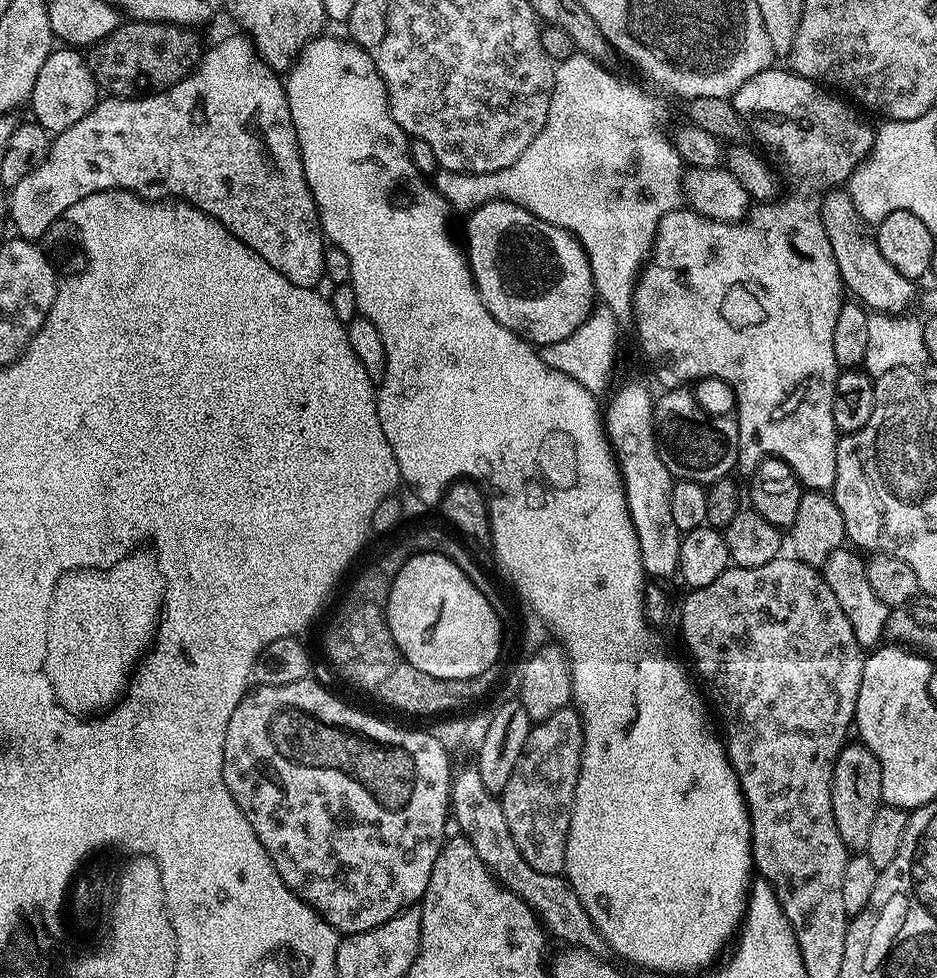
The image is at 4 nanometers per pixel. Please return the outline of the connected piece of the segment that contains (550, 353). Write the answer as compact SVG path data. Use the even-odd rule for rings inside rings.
M593 307L592 313L585 318L582 326L578 326L578 330L574 330L574 334L570 334L570 338L543 345L542 355L546 366L586 386L588 392L607 393L608 383L612 380L612 367L616 364L616 324L618 318L609 308Z

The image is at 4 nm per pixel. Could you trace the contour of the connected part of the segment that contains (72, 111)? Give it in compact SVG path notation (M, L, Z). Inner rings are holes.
M72 46L57 47L42 62L42 70L38 70L38 82L34 82L34 90L30 97L30 109L34 115L35 123L40 124L49 132L65 132L86 118L90 110L98 103L98 89L96 79L88 68L88 62L83 51Z

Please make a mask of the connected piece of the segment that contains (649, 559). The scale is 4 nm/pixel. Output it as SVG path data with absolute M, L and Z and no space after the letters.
M636 380L626 381L614 392L607 397L608 405L605 403L602 408L604 433L611 438L616 464L624 480L624 497L634 522L634 534L638 534L638 546L644 559L644 575L653 581L664 582L667 576L677 575L682 534L678 526L674 526L670 511L670 490L674 478L670 470L666 470L656 449L656 431L652 426L654 396L648 393L646 385Z

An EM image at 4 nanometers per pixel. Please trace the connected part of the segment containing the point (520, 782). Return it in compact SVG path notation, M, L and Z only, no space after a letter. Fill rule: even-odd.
M575 707L554 710L550 718L533 723L522 754L498 799L522 858L542 874L561 875L566 862L566 838L574 806L574 786L584 749L584 724Z

